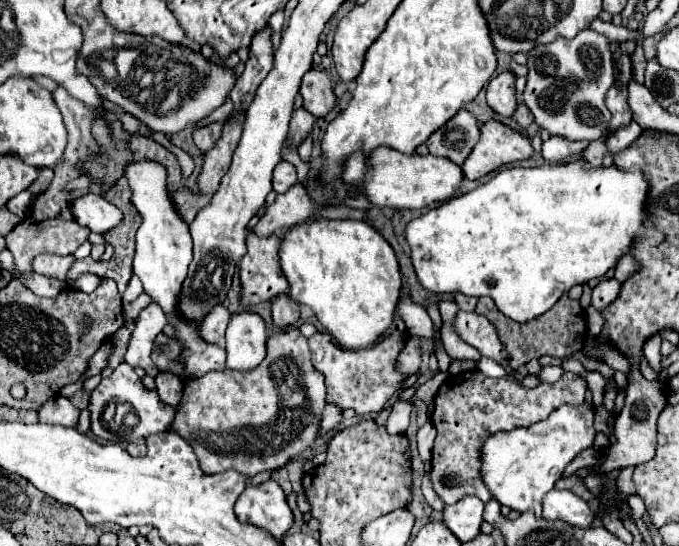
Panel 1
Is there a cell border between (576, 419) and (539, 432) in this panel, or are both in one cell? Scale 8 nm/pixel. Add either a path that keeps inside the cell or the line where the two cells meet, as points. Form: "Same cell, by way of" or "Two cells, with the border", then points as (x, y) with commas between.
Same cell, by way of (557, 419)

